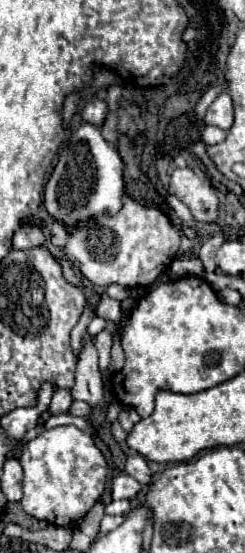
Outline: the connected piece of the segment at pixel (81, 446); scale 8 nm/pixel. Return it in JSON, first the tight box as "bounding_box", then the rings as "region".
{"bounding_box":[18,425,106,529],"region":[[[74,425],[44,429],[28,441],[18,457],[24,469],[22,509],[40,521],[74,529],[82,517],[94,507],[106,487],[106,459],[94,445],[94,439]]]}

